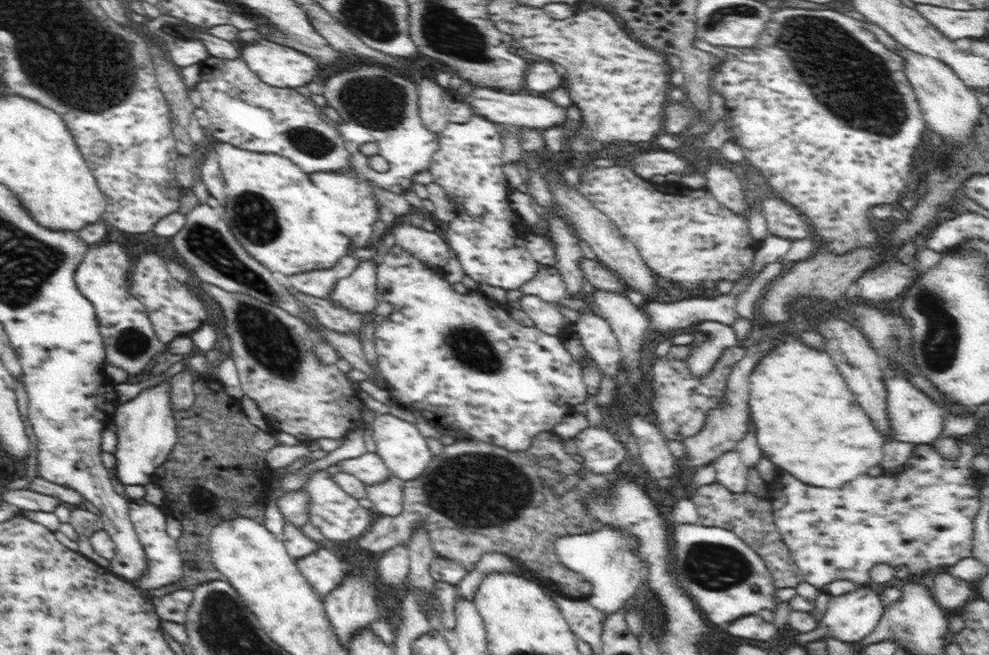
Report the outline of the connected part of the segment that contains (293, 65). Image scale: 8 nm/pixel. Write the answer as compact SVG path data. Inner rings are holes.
M258 37L242 48L241 57L264 83L296 88L314 80L318 63L294 47Z

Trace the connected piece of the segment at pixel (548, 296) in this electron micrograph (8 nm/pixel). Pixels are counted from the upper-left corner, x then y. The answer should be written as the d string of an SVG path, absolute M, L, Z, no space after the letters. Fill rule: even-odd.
M541 266L531 280L522 285L519 290L522 294L537 296L546 302L555 304L568 296L566 283L555 266Z

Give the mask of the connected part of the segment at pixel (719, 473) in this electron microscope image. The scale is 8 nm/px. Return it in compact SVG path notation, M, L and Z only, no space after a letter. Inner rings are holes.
M738 452L722 454L715 462L716 482L722 483L732 493L743 493L748 484L748 467L741 460Z

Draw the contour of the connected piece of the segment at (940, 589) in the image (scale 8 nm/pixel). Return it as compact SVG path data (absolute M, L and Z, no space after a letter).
M946 569L934 573L933 586L929 589L935 602L949 614L958 612L972 596L970 583L950 575Z

